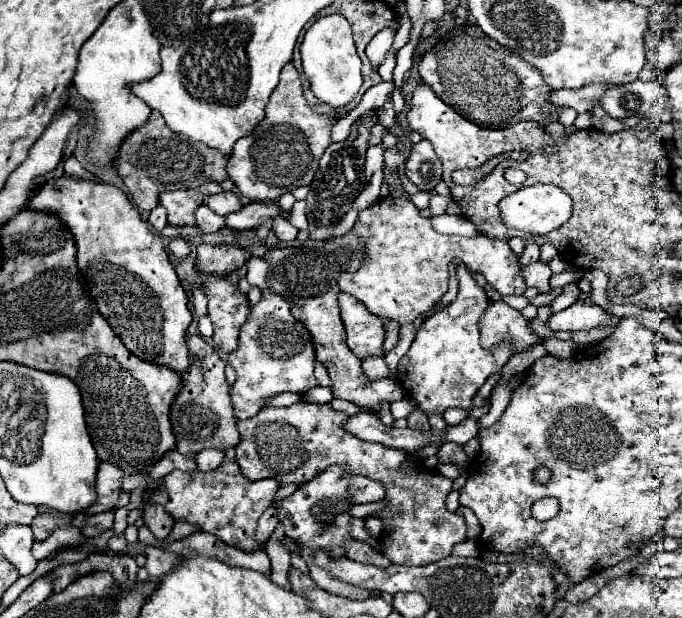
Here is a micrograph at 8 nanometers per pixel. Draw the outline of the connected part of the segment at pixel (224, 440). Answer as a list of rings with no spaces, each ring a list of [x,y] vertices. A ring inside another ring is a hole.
[[[188,334],[186,344],[190,350],[190,368],[184,374],[180,374],[182,388],[170,406],[170,422],[172,422],[172,432],[176,434],[176,450],[194,456],[204,448],[218,448],[218,450],[234,448],[236,442],[240,440],[238,438],[240,434],[236,430],[236,418],[228,396],[224,362],[220,360],[220,356],[216,356],[216,350],[212,350],[212,346],[202,340],[202,336]],[[194,356],[198,356],[200,362],[198,368]]]

